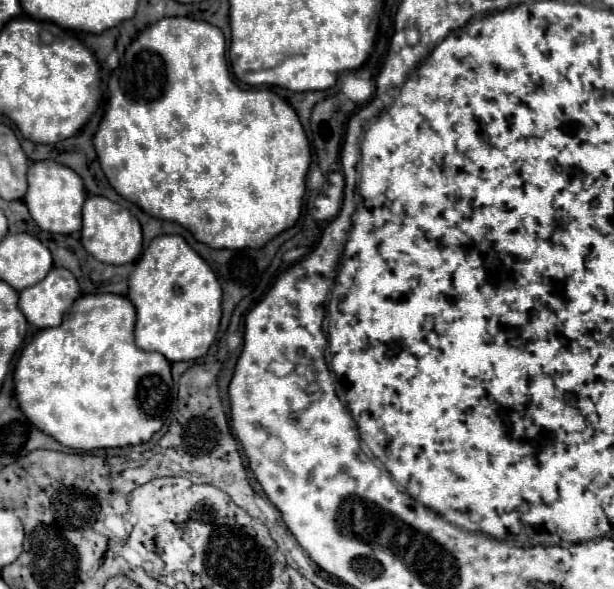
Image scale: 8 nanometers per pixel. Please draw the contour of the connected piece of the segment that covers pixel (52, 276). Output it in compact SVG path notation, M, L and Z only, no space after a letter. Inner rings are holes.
M53 267L47 277L19 295L19 309L25 319L39 327L57 327L63 313L79 297L79 283L69 269Z

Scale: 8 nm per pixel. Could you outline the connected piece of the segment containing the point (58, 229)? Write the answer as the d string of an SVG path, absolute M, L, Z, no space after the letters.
M49 159L49 161L31 163L27 179L29 179L29 191L23 201L29 207L29 213L35 219L35 223L43 231L51 233L61 233L61 235L77 233L81 227L81 207L87 197L81 177L73 169Z

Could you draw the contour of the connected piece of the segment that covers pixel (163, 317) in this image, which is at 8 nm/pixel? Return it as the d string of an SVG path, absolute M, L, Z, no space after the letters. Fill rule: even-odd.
M159 235L159 237L155 237L155 239L149 243L149 247L143 251L141 259L135 263L135 269L133 269L131 277L129 277L129 295L127 295L127 297L131 299L131 303L133 303L135 309L137 309L135 343L137 343L139 349L143 349L143 351L157 351L157 353L165 355L167 361L191 361L191 359L203 357L203 355L209 351L211 343L215 341L215 335L217 335L217 329L219 329L219 321L221 321L221 285L219 285L215 273L211 271L211 267L187 245L187 241L185 241L181 235Z

